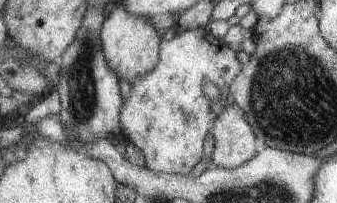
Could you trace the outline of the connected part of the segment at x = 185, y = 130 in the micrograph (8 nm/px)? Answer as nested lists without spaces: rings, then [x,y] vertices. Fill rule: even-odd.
[[[205,28],[176,32],[173,39],[160,41],[159,59],[156,67],[143,77],[131,79],[129,94],[121,107],[119,129],[127,142],[131,142],[145,158],[144,168],[155,174],[187,176],[189,171],[202,159],[203,142],[217,113],[226,107],[225,93],[231,79],[241,72],[241,65],[235,53],[225,46],[221,38],[215,38]],[[205,83],[219,89],[219,99],[207,99],[204,95]]]

